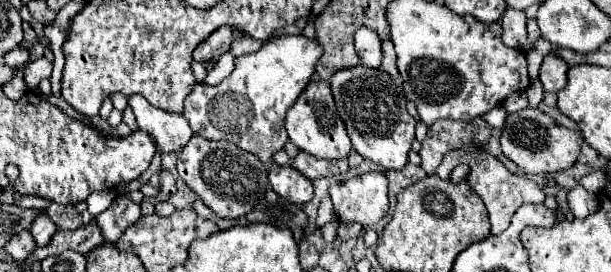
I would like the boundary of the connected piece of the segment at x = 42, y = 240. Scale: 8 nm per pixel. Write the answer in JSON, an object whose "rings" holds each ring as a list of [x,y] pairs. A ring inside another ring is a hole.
{"rings":[[[40,215],[38,221],[34,221],[34,227],[30,229],[30,233],[38,247],[46,247],[50,243],[52,235],[56,233],[56,225],[46,215]]]}

